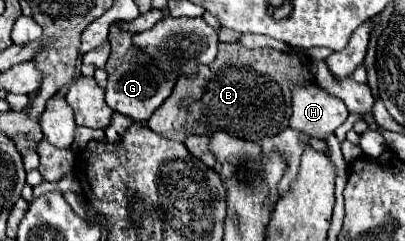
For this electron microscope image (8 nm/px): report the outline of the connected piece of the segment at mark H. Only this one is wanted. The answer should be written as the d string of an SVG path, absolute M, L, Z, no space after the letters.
M315 85L297 87L293 93L293 115L289 127L311 139L327 139L347 119L347 115L349 111L341 99Z

